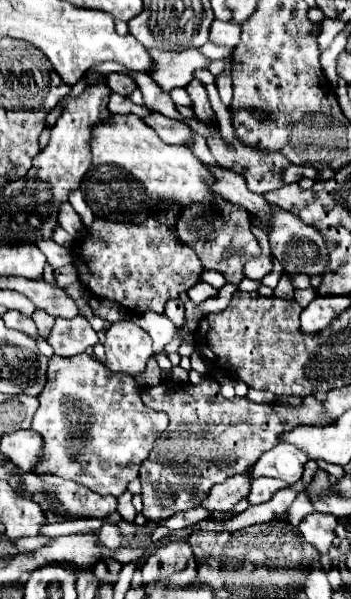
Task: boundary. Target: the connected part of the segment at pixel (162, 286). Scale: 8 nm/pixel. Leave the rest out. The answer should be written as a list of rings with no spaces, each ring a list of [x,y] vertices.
[[[149,217],[141,225],[111,219],[93,223],[91,229],[73,243],[71,255],[79,281],[95,297],[115,301],[131,313],[163,313],[165,303],[199,283],[205,271],[197,253],[179,241],[175,225],[167,227],[155,217]]]

